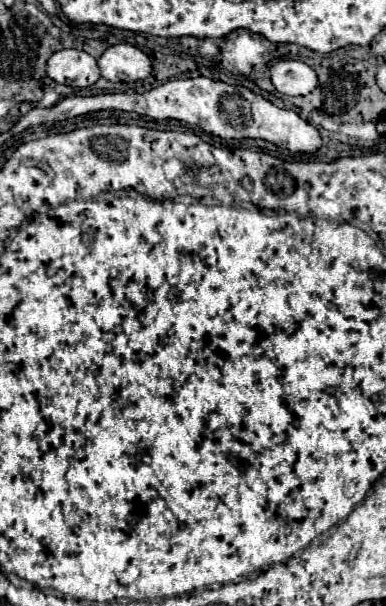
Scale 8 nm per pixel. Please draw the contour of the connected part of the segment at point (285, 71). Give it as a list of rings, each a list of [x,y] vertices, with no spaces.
[[[281,59],[271,65],[271,81],[283,95],[307,95],[317,87],[315,71],[303,61]]]

